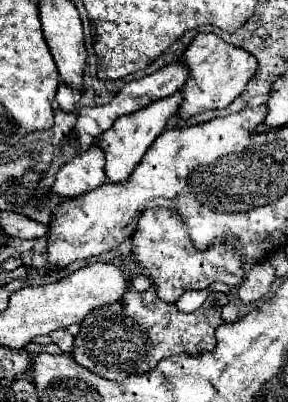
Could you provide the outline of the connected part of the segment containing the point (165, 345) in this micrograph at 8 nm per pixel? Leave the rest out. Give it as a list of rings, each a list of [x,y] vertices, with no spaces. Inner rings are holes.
[[[133,286],[127,288],[123,300],[111,304],[111,308],[97,308],[89,312],[79,324],[81,330],[75,336],[73,358],[83,368],[89,368],[105,380],[123,382],[127,376],[147,374],[155,366],[173,354],[199,354],[203,350],[211,352],[215,348],[215,330],[223,324],[221,308],[229,298],[221,292],[213,292],[205,304],[187,314],[175,304],[165,304],[157,298],[155,288],[137,292]]]

